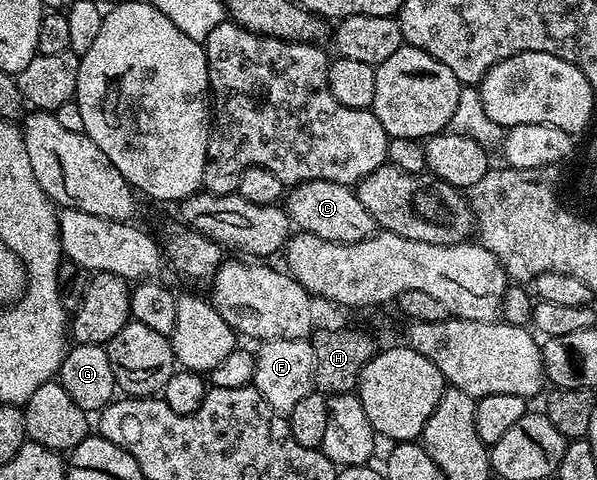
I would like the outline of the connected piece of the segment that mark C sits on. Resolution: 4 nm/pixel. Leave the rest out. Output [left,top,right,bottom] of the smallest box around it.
[283,180,378,242]

